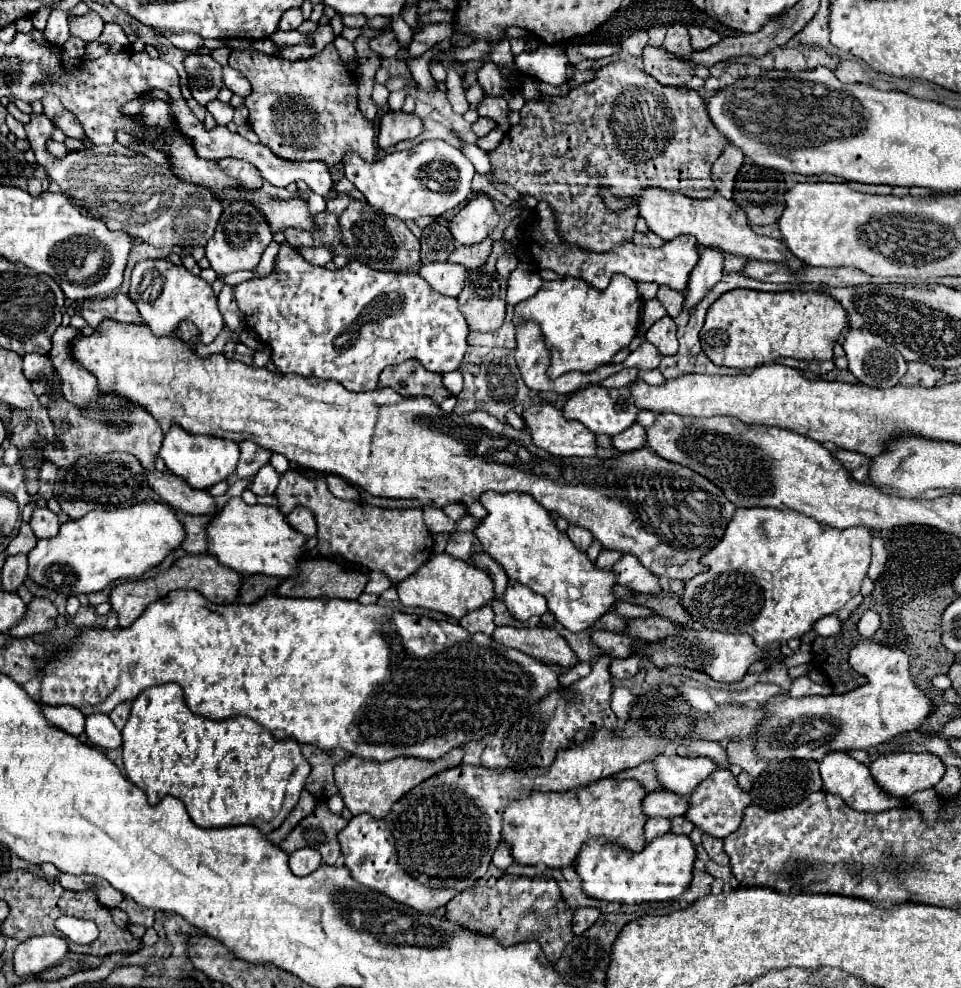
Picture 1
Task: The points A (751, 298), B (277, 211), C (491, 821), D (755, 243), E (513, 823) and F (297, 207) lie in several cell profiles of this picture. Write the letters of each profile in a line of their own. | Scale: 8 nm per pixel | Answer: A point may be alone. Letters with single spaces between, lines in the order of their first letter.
A
B F
C
D
E

